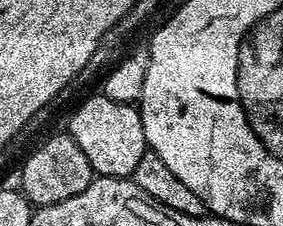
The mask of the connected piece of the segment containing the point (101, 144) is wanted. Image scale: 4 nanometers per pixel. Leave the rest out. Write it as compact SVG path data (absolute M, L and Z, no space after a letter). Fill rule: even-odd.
M96 92L68 118L66 132L82 148L86 160L90 160L93 175L102 178L131 178L138 160L148 149L146 132L142 128L142 116L131 102L110 100L103 92Z

